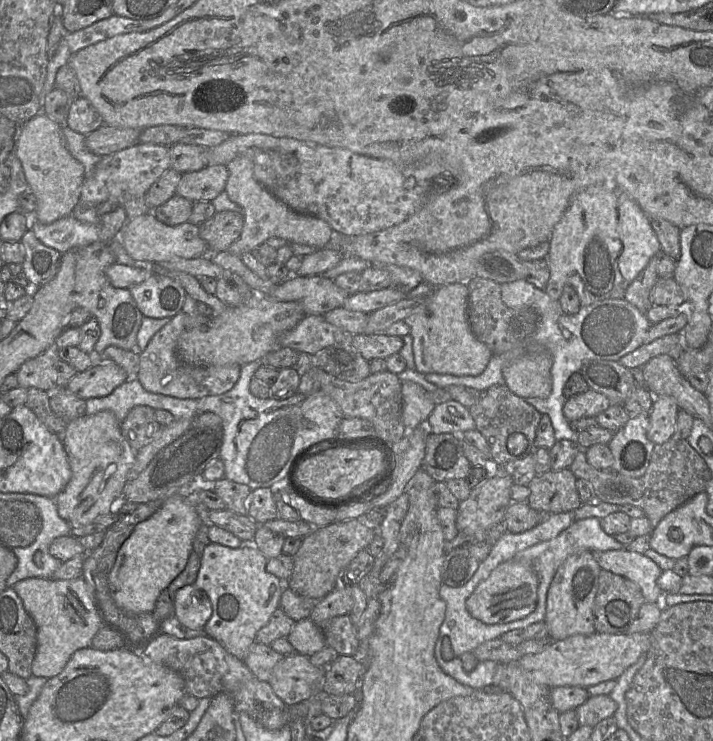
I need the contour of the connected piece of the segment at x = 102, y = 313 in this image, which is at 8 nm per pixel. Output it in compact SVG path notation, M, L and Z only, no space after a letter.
M98 241L77 250L73 300L76 307L88 310L99 323L101 335L95 344L95 361L108 346L135 351L137 334L143 319L143 314L138 309L129 289L115 288L108 280L106 269L114 263L116 259L110 243Z

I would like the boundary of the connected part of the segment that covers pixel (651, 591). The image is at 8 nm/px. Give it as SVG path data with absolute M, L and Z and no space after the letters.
M623 550L592 553L601 570L609 571L634 582L640 588L646 602L662 601L662 595L666 593L663 593L657 584L662 570L650 558Z

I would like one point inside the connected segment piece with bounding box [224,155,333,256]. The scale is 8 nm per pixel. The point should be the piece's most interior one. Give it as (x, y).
(265, 216)

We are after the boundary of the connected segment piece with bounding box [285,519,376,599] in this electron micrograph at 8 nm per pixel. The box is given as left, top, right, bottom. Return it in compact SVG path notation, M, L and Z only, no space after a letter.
M357 519L334 521L315 529L302 539L302 544L293 558L293 572L286 586L295 593L309 598L322 599L339 583L344 570L359 551L367 549L376 530Z

